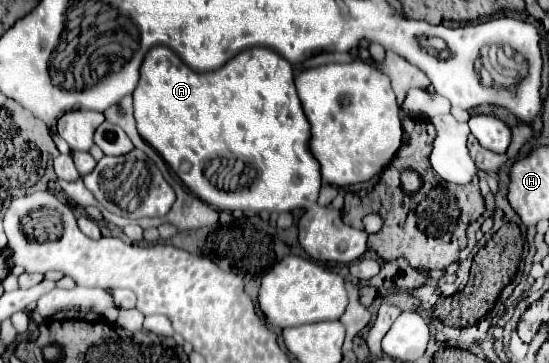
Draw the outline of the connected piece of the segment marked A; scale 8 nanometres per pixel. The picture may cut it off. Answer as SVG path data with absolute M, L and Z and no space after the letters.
M154 47L146 53L142 69L140 69L140 83L134 91L134 117L138 123L138 133L142 135L142 139L146 143L150 143L160 155L162 159L172 167L172 171L182 179L182 183L194 193L198 195L202 201L210 203L212 207L216 207L218 211L252 211L252 213L260 213L260 211L294 211L294 209L306 209L310 205L316 203L318 193L320 193L320 163L316 161L314 155L310 155L310 123L302 111L300 99L296 95L296 87L294 87L294 77L292 77L292 65L278 57L272 49L262 49L262 47L254 47L254 49L246 49L242 53L238 53L234 59L230 59L224 67L210 71L210 73L198 73L192 71L178 55L174 55L174 51L170 47Z

